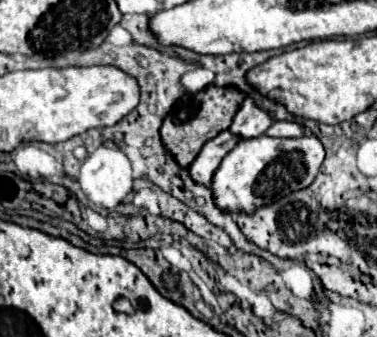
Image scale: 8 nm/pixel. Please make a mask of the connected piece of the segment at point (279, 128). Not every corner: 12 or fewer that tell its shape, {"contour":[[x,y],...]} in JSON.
{"contour":[[276,121],[270,137],[300,137],[304,127],[296,121]]}

